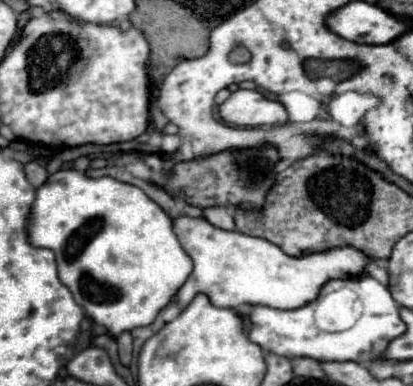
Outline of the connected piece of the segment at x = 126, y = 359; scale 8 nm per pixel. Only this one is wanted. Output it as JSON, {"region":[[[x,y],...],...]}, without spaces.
{"region":[[[126,331],[126,333],[118,335],[116,343],[118,343],[118,351],[120,351],[120,361],[124,365],[130,365],[130,361],[132,361],[132,335]]]}

